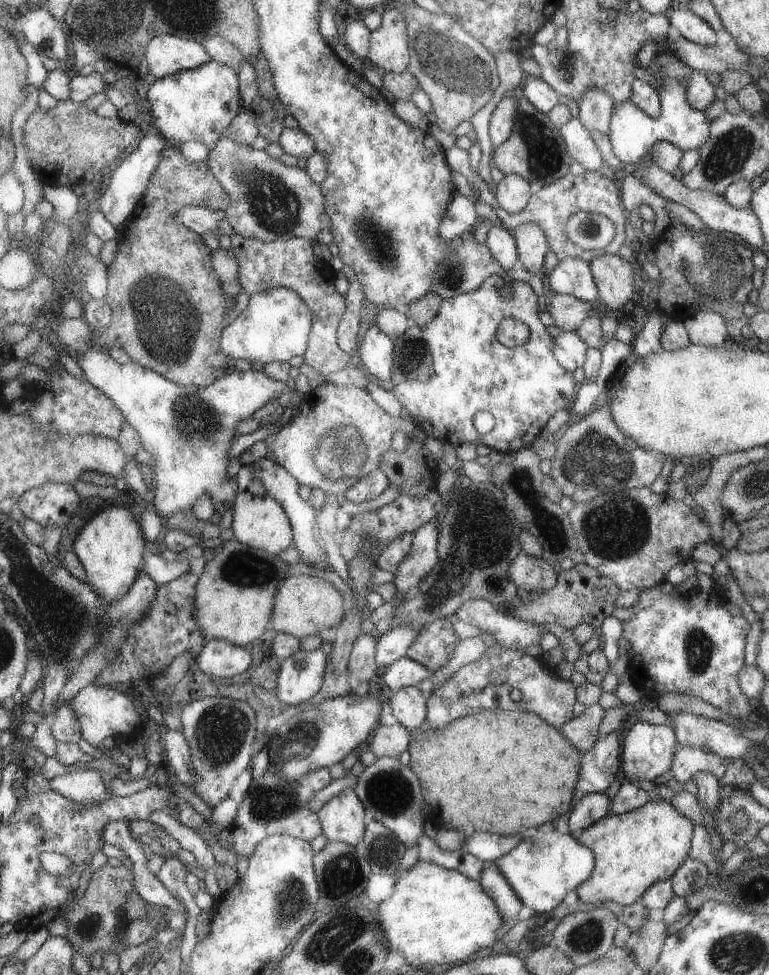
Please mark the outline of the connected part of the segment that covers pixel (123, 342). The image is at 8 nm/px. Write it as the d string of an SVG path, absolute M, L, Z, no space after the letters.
M172 143L171 146L163 151L161 162L159 166L155 169L152 174L151 180L147 184L147 190L145 194L139 198L139 202L133 208L133 214L128 218L128 221L120 227L121 234L116 242L116 254L107 267L107 279L108 279L108 289L105 295L105 302L109 304L111 310L113 310L113 322L107 330L99 332L96 334L95 345L98 348L102 348L105 351L110 351L112 348L117 346L122 346L129 356L139 364L144 365L147 368L153 369L157 374L161 374L179 384L181 386L193 386L197 388L208 387L209 384L213 384L217 379L230 373L230 368L232 363L229 358L221 352L220 340L225 330L225 316L229 312L235 310L235 303L231 300L225 300L226 294L221 290L221 281L218 277L215 266L213 266L213 252L209 249L209 246L205 244L203 238L199 236L196 232L193 232L191 228L187 228L185 224L180 222L180 214L184 208L188 206L200 206L200 207L210 207L210 208L226 208L230 205L229 193L221 186L221 183L217 180L216 176L211 172L207 161L197 161L191 162L185 159L180 150L180 146L177 143Z

